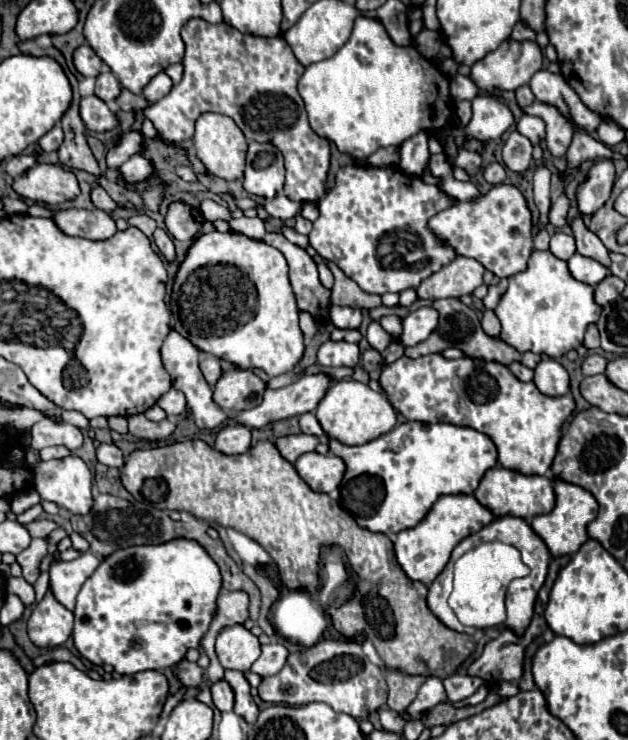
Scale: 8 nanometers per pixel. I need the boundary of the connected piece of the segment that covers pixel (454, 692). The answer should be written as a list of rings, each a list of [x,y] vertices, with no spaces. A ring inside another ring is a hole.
[[[458,672],[452,674],[452,676],[446,676],[442,682],[444,682],[444,688],[446,688],[446,694],[448,694],[450,702],[468,698],[482,686],[480,678],[468,676],[468,674],[458,674]]]

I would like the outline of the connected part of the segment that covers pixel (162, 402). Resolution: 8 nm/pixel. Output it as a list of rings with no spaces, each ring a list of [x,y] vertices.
[[[170,388],[156,404],[158,404],[168,416],[182,416],[182,412],[188,410],[186,396],[182,396],[182,392],[178,392],[176,388]]]

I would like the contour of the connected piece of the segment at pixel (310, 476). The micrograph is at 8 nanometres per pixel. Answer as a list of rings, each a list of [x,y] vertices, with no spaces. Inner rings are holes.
[[[306,452],[302,454],[296,464],[296,472],[300,478],[314,490],[314,492],[332,492],[342,482],[342,476],[346,472],[344,462],[334,454],[318,454],[318,452]]]

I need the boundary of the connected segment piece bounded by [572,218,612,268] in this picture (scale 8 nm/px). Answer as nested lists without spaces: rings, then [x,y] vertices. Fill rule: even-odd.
[[[580,218],[574,220],[572,224],[572,230],[574,230],[574,238],[576,238],[576,248],[582,256],[588,256],[592,260],[598,260],[602,266],[610,268],[612,266],[612,260],[610,260],[610,250],[602,244],[602,240],[590,232],[584,222]]]

